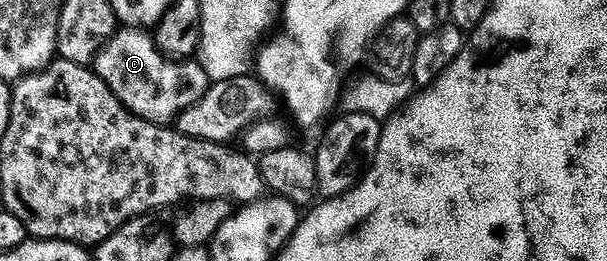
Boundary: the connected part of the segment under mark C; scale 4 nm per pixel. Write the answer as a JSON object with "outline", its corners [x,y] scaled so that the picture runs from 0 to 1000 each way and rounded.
{"outline":[[[194,107],[193,130],[173,172],[165,215],[160,218],[157,276],[170,303],[170,318],[176,318],[176,333],[183,333],[183,349],[193,368],[196,395],[211,410],[224,448],[234,448],[237,464],[273,487],[283,483],[298,437],[328,398],[341,364],[348,322],[341,272],[334,272],[331,245],[283,241],[280,222],[259,184],[257,153],[234,107]]]}

